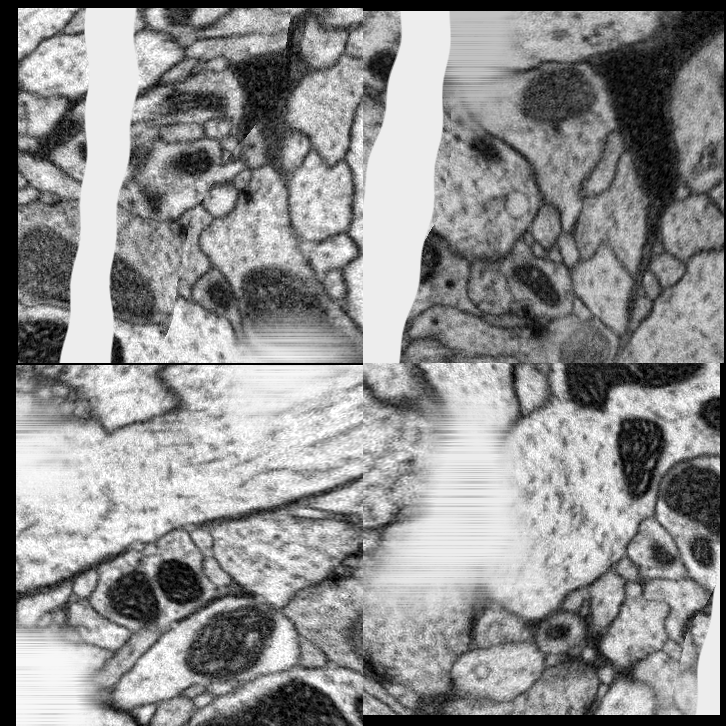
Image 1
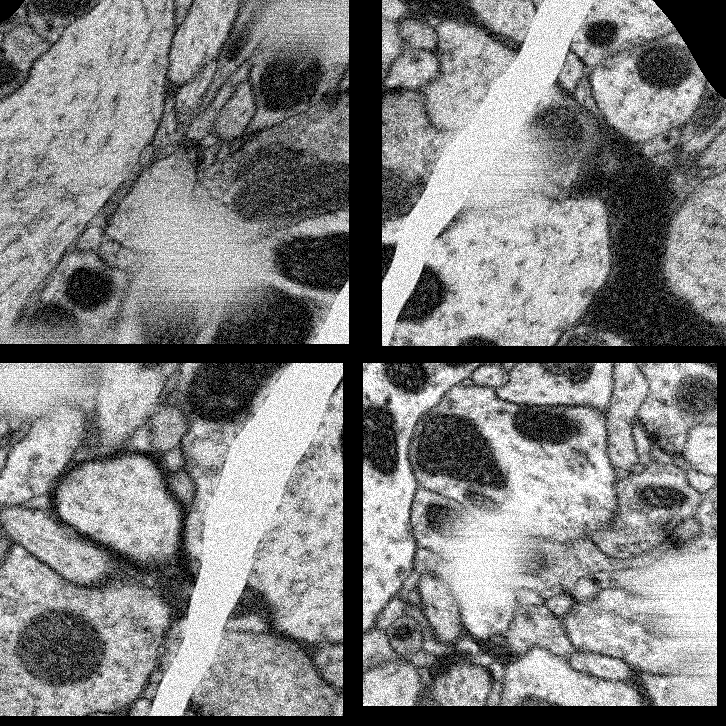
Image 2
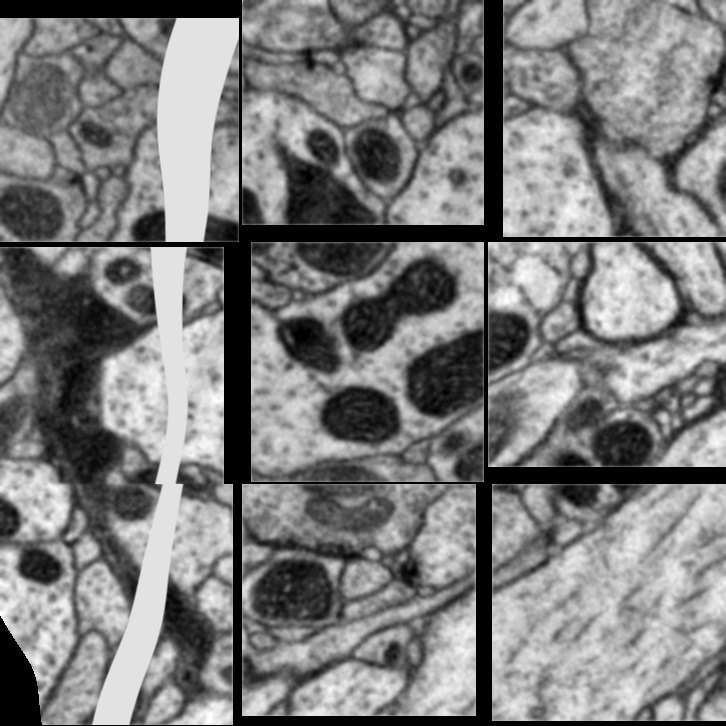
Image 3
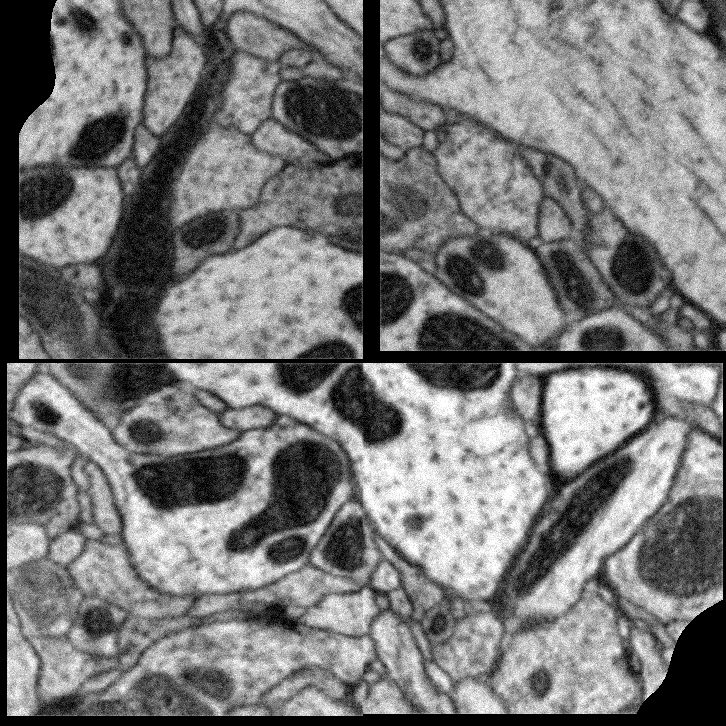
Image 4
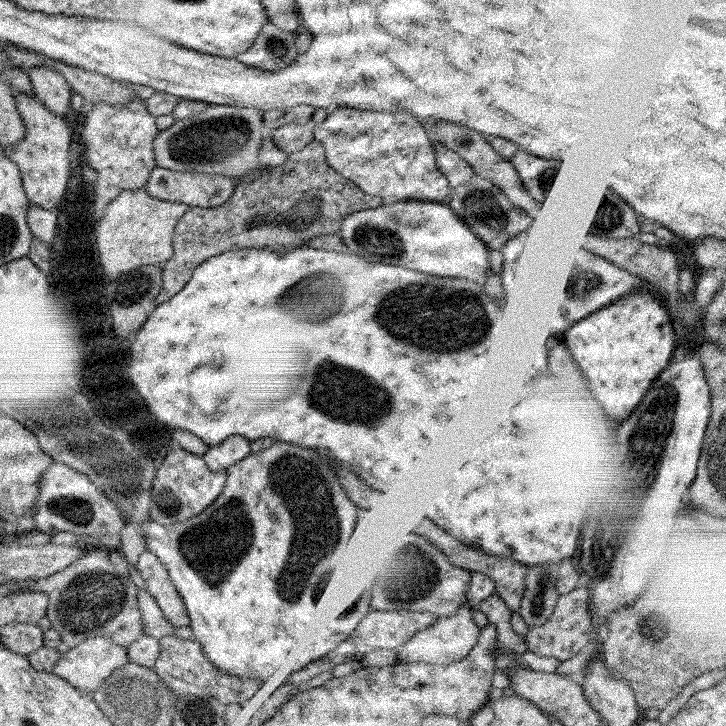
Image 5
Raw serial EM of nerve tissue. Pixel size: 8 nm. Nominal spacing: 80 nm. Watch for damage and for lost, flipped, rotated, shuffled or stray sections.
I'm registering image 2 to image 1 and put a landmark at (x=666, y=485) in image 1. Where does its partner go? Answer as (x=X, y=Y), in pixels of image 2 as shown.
(x=411, y=455)

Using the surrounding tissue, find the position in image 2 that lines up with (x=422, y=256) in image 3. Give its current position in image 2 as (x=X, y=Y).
(x=390, y=457)

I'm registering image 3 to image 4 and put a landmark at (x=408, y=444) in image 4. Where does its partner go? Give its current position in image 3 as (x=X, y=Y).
(x=458, y=273)

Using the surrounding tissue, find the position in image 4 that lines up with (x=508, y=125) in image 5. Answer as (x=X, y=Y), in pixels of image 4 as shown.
(x=613, y=185)

